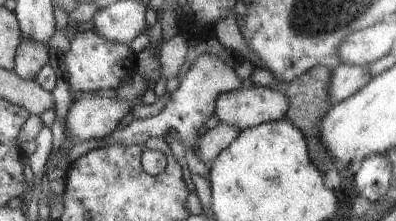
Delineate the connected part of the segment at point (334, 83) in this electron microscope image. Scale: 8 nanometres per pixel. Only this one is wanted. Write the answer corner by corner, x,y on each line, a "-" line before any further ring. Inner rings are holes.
340,64
330,72
328,96
332,104
342,102
372,80
369,65

